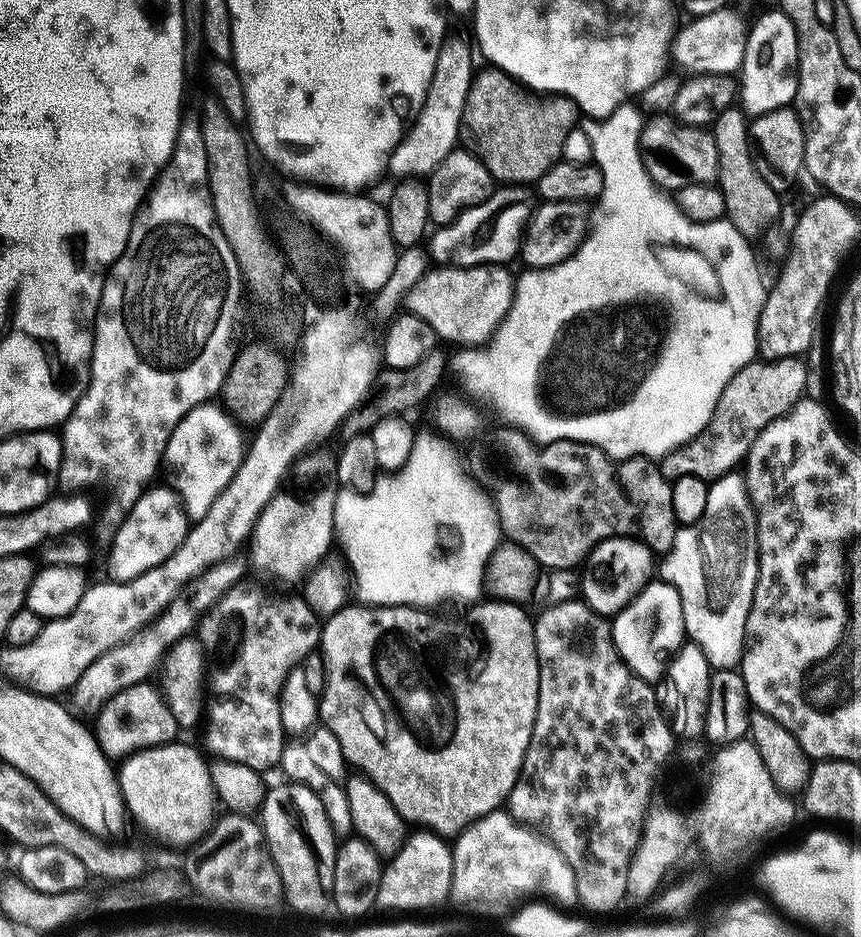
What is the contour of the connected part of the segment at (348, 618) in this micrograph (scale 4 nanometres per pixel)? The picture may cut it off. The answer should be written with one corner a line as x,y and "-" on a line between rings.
493,598
473,603
470,610
480,628
484,628
484,636
488,636
484,672
468,684
469,692
460,692
460,700
440,700
440,704
432,700
428,704
424,688
416,692
416,680
404,680
404,668
396,668
392,636
384,628
376,628
376,606
352,607
339,608
322,624
318,648
321,653
324,651
324,660
328,663
328,681
318,696
319,719
328,727
327,735
339,748
341,757
348,759
356,767
353,769
379,792
386,794
390,806
398,810
404,821
435,832
441,838
455,837
507,801
530,746
540,677
533,617
528,617
519,603

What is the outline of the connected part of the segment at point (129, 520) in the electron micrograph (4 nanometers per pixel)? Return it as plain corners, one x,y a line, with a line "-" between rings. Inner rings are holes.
149,487
138,498
138,502
134,502
107,549
108,572
113,576
113,581
133,580
138,578
138,574
146,574
146,570
166,562
166,558
170,558
186,538
190,521
184,513
180,497
171,487
156,487

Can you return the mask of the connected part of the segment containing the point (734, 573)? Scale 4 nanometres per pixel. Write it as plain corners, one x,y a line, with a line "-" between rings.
733,470
717,480
711,481
706,494
706,508
702,518
693,524
677,527
674,540
668,551
663,553
658,572
675,588
682,602
682,618
687,639
706,654
708,666
713,670
735,669
744,652
744,633
750,614
752,595
756,589
756,542
754,529
756,512
748,498
748,488
739,471

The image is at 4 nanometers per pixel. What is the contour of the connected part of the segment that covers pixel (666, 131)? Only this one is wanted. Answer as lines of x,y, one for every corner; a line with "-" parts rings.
668,114
656,116
645,123
640,132
640,161
644,163
653,184
661,190
717,183
718,146
711,131
698,124
683,124

